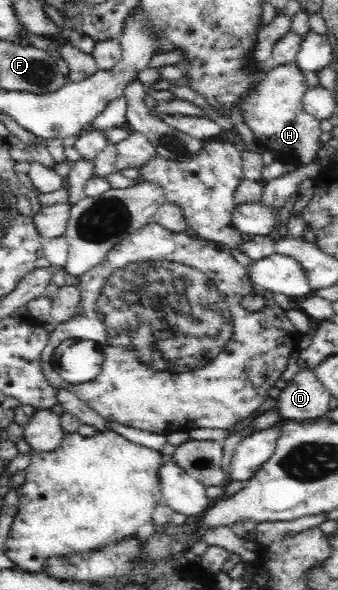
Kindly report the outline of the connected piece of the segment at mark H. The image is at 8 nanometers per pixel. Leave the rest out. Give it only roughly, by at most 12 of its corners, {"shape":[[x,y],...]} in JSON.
{"shape":[[292,63],[248,90],[243,122],[279,159],[311,165],[320,121]]}

